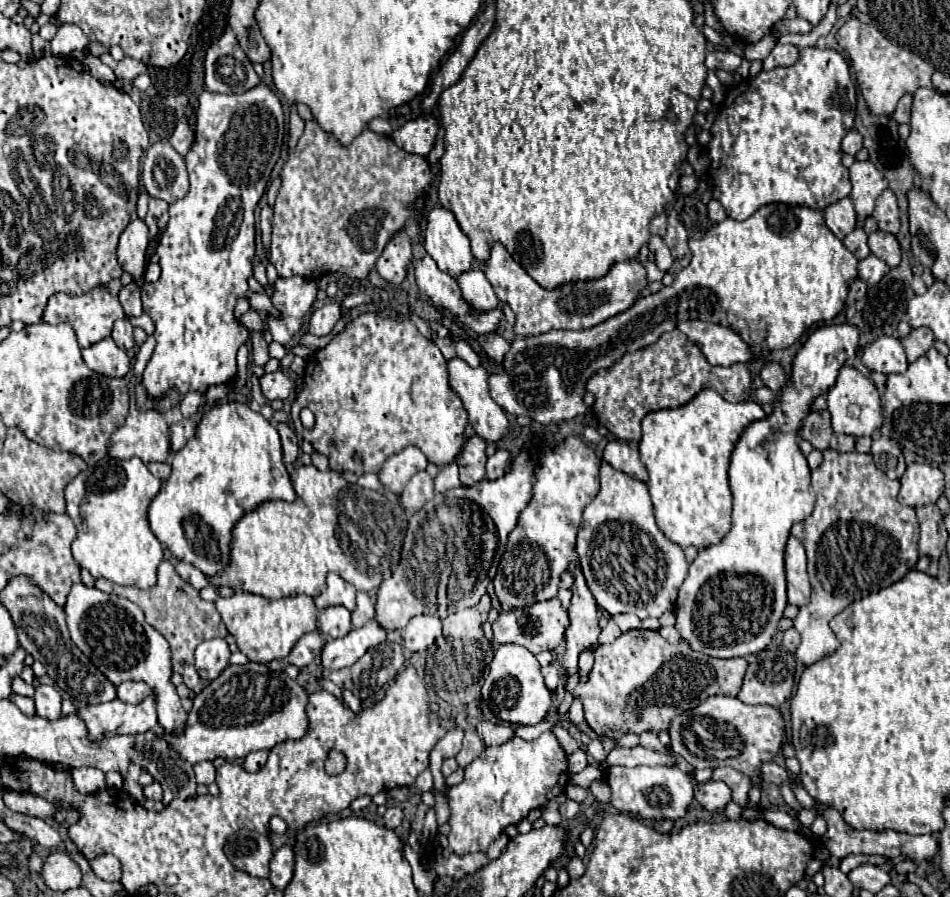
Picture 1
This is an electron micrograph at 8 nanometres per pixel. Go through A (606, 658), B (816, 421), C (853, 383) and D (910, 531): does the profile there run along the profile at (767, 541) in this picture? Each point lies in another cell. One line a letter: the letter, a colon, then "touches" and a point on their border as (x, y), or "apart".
A: touches (708, 654)
B: touches (801, 423)
C: touches (836, 377)
D: touches (812, 507)

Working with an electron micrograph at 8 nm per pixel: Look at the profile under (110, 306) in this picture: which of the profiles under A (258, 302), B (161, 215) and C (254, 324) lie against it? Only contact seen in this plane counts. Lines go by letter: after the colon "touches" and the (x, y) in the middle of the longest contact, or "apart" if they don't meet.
A: apart
B: apart
C: apart

